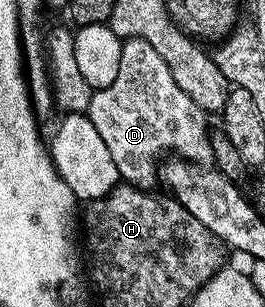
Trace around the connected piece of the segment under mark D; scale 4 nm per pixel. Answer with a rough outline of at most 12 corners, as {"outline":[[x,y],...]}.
{"outline":[[148,41],[86,115],[121,181],[151,189],[163,152],[213,163],[209,117]]}

